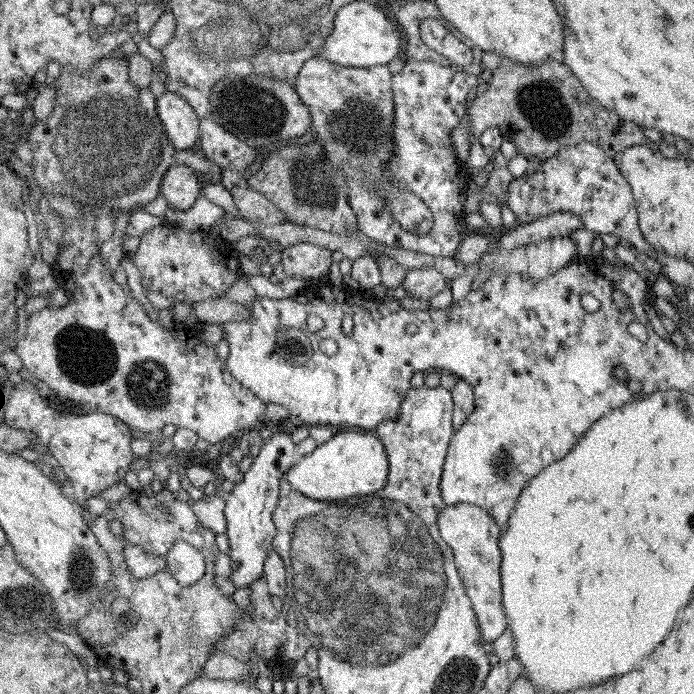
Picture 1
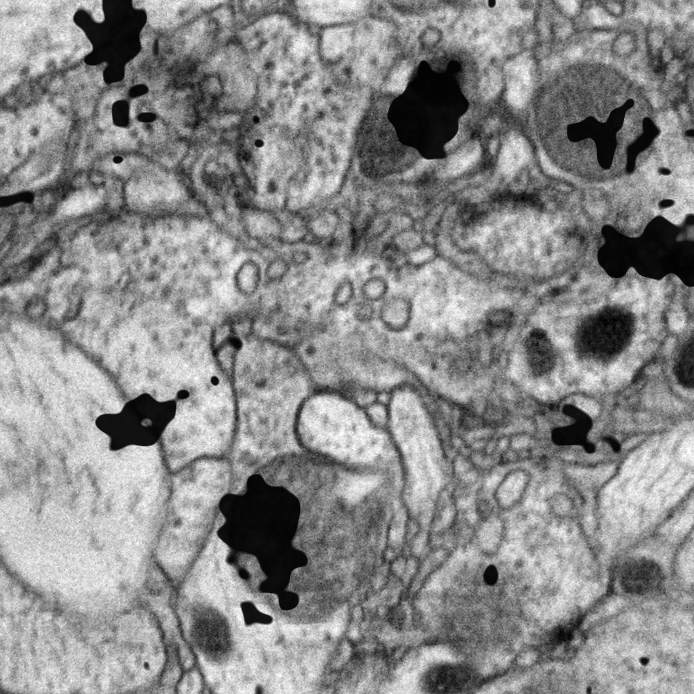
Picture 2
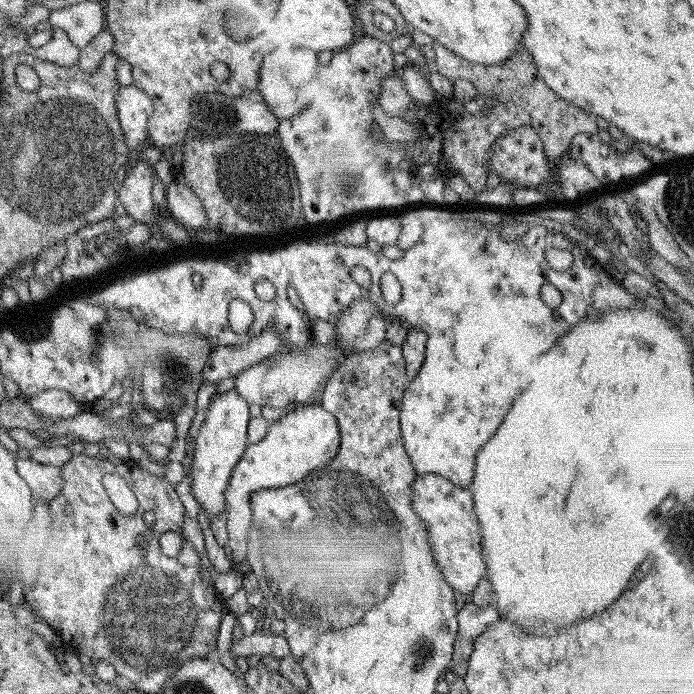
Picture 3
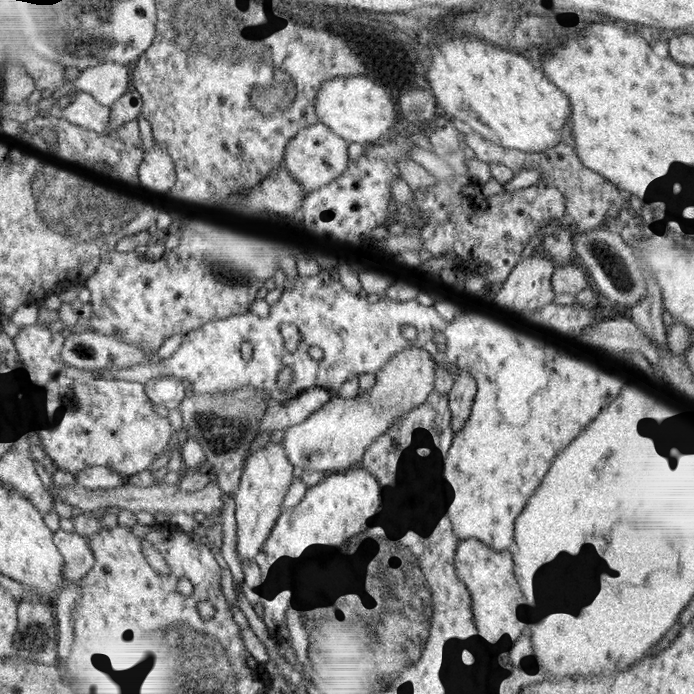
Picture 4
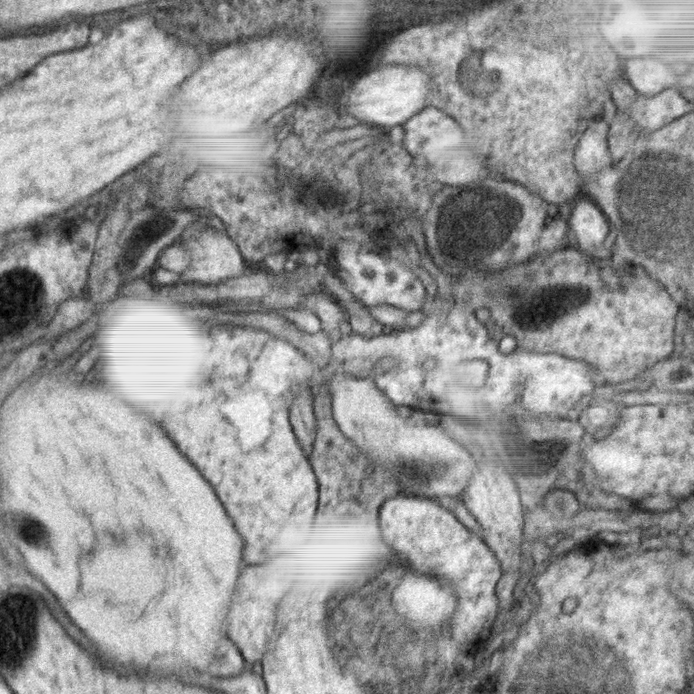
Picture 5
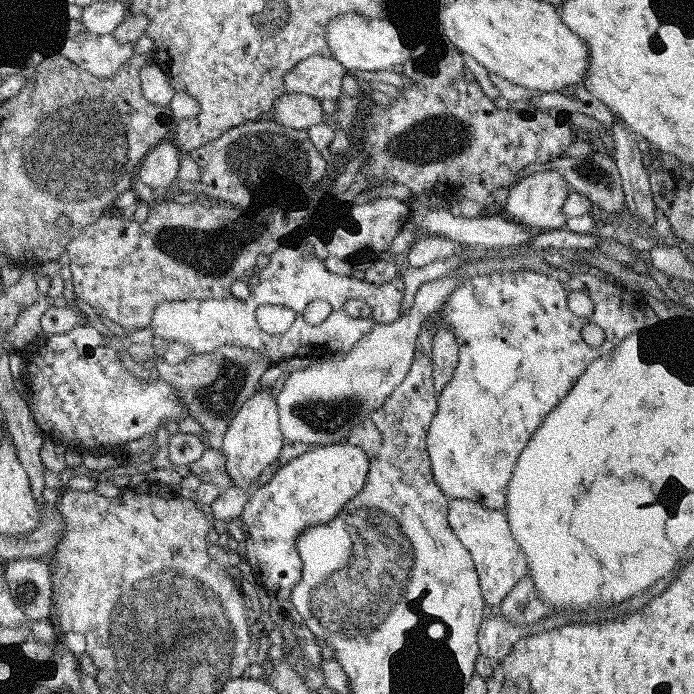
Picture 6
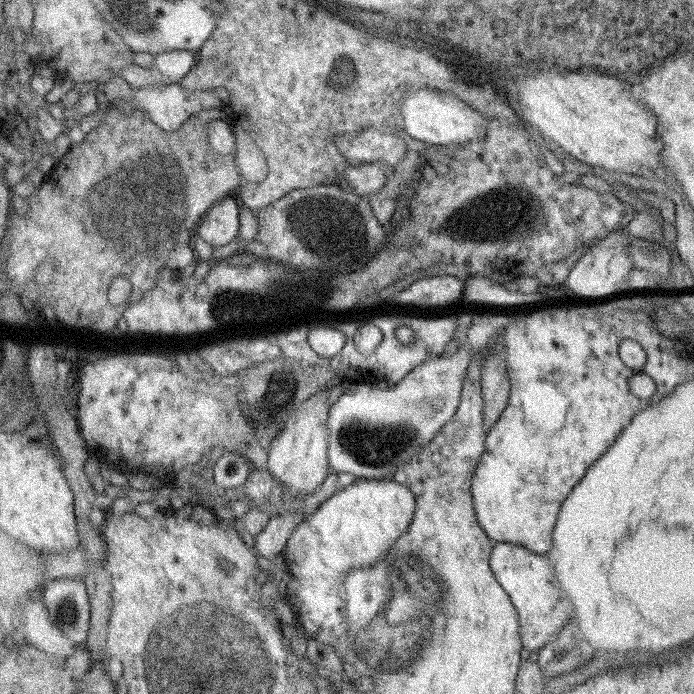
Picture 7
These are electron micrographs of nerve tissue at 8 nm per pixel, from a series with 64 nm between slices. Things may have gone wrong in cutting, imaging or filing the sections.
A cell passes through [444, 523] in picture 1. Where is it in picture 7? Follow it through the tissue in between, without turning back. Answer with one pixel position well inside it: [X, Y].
[545, 609]

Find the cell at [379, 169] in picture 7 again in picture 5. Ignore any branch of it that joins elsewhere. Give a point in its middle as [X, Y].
[458, 167]

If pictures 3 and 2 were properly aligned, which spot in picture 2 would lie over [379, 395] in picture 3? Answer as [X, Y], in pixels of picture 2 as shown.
[257, 383]

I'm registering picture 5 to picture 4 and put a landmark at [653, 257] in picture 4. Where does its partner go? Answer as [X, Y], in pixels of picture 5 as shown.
[97, 240]

